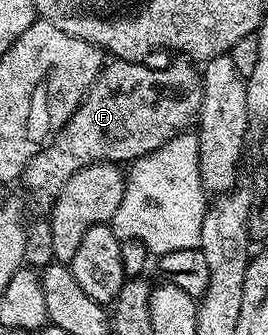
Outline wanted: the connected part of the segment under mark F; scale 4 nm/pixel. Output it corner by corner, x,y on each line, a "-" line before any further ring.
111,59
86,91
86,97
72,114
72,118
68,118
68,122
52,138
52,142
48,142
48,146
44,146
44,150
40,150
40,154
36,154
36,158
32,158
32,162
28,162
23,170
20,184
30,191
31,198
38,204
49,205
64,186
64,182
68,182
68,178
76,174
76,170
84,170
84,166
103,162
116,165
121,165
122,160
133,162
164,146
174,136
193,129
202,108
202,74
189,59
175,60
178,61
171,68
149,68
149,63
146,62

